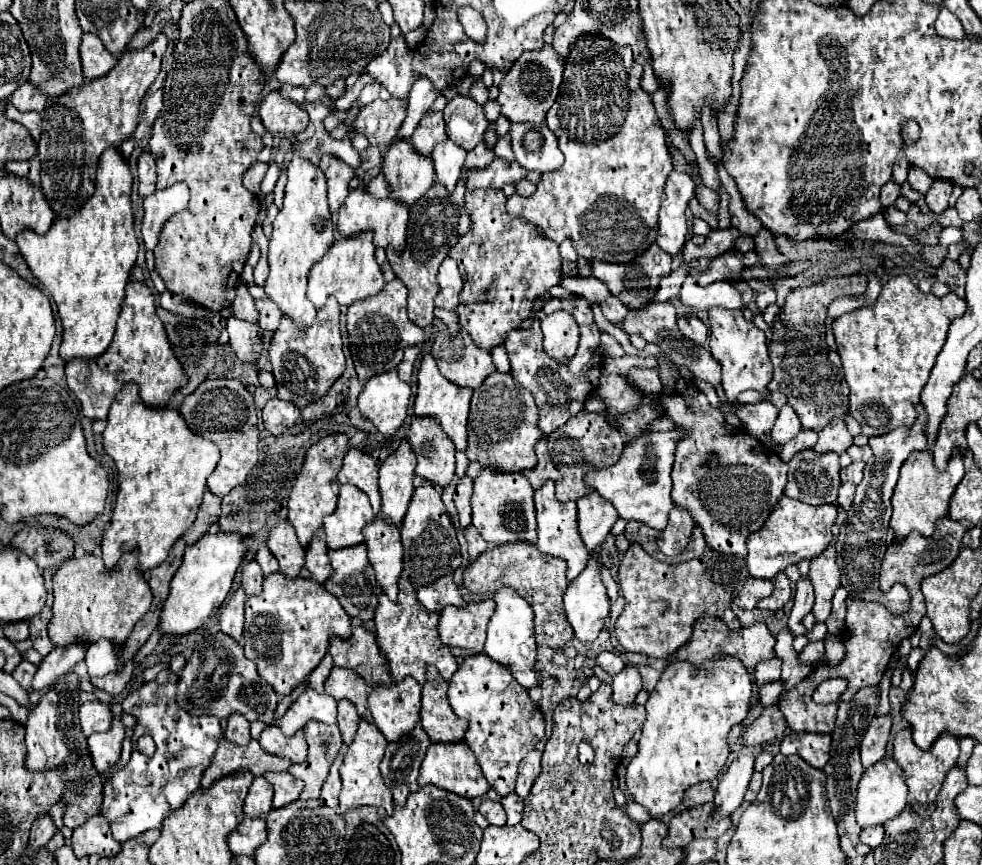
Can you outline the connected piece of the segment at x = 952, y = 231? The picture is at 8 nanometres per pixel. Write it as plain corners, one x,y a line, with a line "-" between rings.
943,227
939,233
939,245
947,247
951,243
957,243
961,239
961,229
959,227

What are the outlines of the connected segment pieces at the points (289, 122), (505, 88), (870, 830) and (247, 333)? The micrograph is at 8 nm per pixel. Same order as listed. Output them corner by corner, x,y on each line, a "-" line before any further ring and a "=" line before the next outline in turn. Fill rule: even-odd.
279,89
271,91
263,99
263,103
259,107
259,117
261,117
263,125
267,127
267,131
273,133
275,137
301,133
301,131
305,131
305,127
309,123
307,111
301,109
289,97
283,97
=
545,45
543,49
523,53
505,73
499,85
497,101
501,103
501,115
505,115
509,121
541,125
549,107
555,103
561,77
563,77
563,57
553,49
553,45
=
883,825
865,827
865,829
861,831
861,841
865,841
865,845
869,845
871,849
875,849
875,847
883,841
=
232,316
227,319
226,328
237,357
243,363
257,363
263,351
262,336
259,336
258,326

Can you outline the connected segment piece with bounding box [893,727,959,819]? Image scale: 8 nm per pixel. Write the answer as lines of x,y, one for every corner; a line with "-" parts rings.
901,729
897,735
895,735
895,741
893,741
893,759
903,767
905,775
907,775
907,787
909,787
909,797
907,797
907,803
913,807
913,811
917,811
923,819
927,819
933,811
935,811
935,799
937,799
937,793
943,785
943,779
947,775
947,771
957,763
957,757
959,757
959,745
957,745
957,739
949,733
941,735
931,749
923,751
923,749
917,749
917,745
913,743
913,737
911,737
911,729

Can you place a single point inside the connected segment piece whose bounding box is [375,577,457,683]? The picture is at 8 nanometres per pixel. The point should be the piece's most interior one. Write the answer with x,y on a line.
406,632

